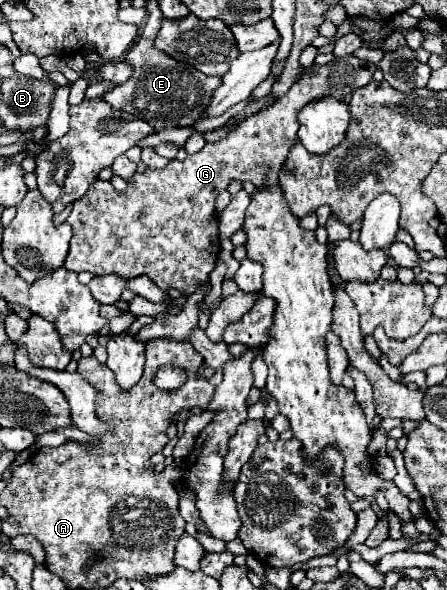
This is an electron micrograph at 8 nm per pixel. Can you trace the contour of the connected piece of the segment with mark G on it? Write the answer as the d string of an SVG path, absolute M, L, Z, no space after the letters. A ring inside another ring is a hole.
M348 54L344 58L334 58L328 64L312 64L302 70L300 80L292 84L292 88L278 98L272 106L264 108L262 112L246 118L236 130L232 130L226 138L214 144L206 144L200 152L188 156L186 160L170 160L170 164L162 170L146 170L144 174L134 174L128 180L126 192L116 192L110 182L96 180L88 194L74 202L74 208L68 216L68 224L72 226L72 240L70 252L64 260L64 268L72 272L92 272L94 276L102 274L120 274L124 278L134 278L146 274L158 288L162 290L182 290L190 296L200 284L208 284L208 274L216 266L220 238L218 238L218 220L214 214L216 196L228 188L230 180L250 180L256 186L274 186L278 178L278 170L288 154L292 142L296 142L296 110L300 106L314 102L318 98L334 96L336 100L348 100L350 94L372 82L372 74L376 71L376 64L356 58Z

